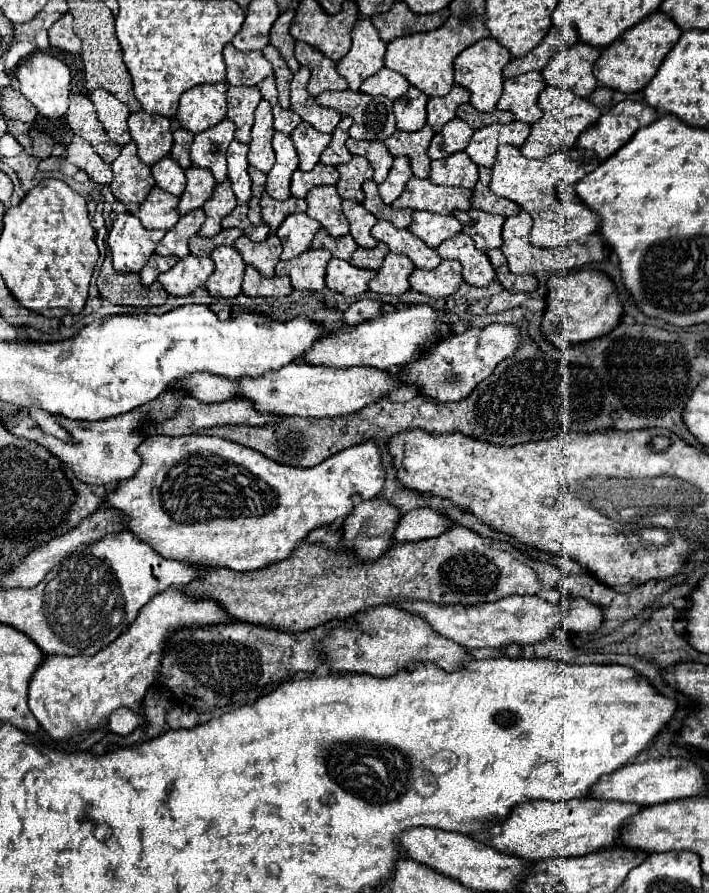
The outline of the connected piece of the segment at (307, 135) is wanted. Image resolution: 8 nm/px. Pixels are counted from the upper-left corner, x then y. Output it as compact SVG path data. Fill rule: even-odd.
M301 121L295 127L295 131L291 133L291 139L293 139L297 153L299 153L299 169L311 171L319 163L323 149L329 145L331 135L319 133L317 129L313 129L313 127L309 127L307 123Z

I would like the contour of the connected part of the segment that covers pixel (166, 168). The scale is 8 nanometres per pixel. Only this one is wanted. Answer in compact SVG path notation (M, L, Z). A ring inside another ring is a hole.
M165 157L165 159L157 161L151 167L151 171L153 171L157 187L173 193L175 197L181 197L181 193L185 189L185 171L177 165L177 161L173 161L171 157Z

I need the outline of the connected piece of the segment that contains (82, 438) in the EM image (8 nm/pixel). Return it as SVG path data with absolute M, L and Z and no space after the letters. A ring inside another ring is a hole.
M167 389L165 393L161 393L155 401L151 401L149 405L143 405L139 409L133 409L125 415L117 415L111 419L103 419L103 421L75 421L75 419L67 419L57 415L57 423L61 423L61 427L71 433L71 441L61 441L57 437L51 437L47 433L41 431L41 427L33 421L33 417L29 413L25 413L25 409L17 409L17 413L13 417L9 417L7 421L3 421L7 425L7 429L23 439L29 441L37 441L41 447L45 447L47 451L51 451L65 467L69 467L75 477L83 483L91 483L91 485L105 485L107 489L111 489L113 485L117 485L117 481L121 479L129 479L135 475L137 467L141 465L141 459L137 455L137 445L145 439L141 431L141 423L145 421L145 417L151 413L153 421L163 421L175 415L175 411L179 409L179 401L185 395L181 391L173 391Z

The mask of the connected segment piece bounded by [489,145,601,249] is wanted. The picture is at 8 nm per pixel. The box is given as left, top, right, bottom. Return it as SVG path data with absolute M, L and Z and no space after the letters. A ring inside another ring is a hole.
M499 145L497 149L497 157L495 157L495 165L493 165L493 177L489 183L489 189L493 193L497 193L503 199L509 199L513 203L519 205L519 209L527 211L533 219L533 227L529 233L529 241L535 247L561 247L567 245L571 239L575 239L575 235L569 231L569 221L571 217L581 215L583 223L579 227L579 237L581 235L589 235L595 233L599 227L599 215L593 213L591 209L587 209L581 201L573 203L573 209L569 205L563 205L557 197L557 185L561 181L565 183L575 183L579 179L583 179L585 175L589 175L591 171L595 171L599 167L599 159L593 151L589 149L581 149L581 147L573 147L573 149L561 149L557 153L551 153L545 159L525 159L521 157L519 149L513 145Z

